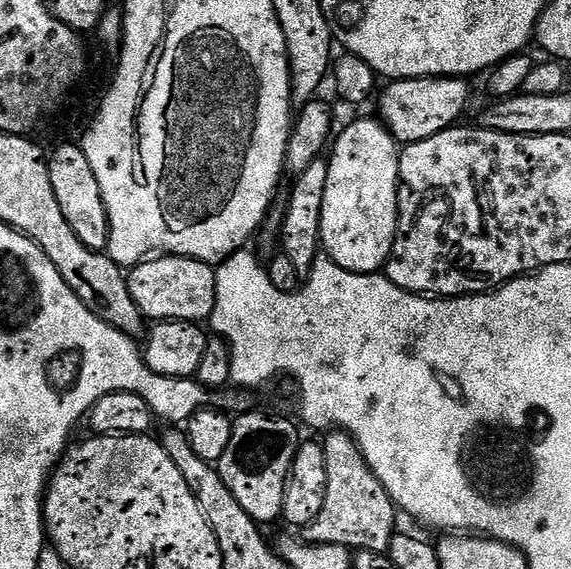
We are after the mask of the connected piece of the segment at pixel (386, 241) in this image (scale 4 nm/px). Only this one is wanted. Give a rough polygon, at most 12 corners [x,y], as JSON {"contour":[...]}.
{"contour":[[380,119],[336,133],[321,248],[377,274],[397,233],[399,145]]}

